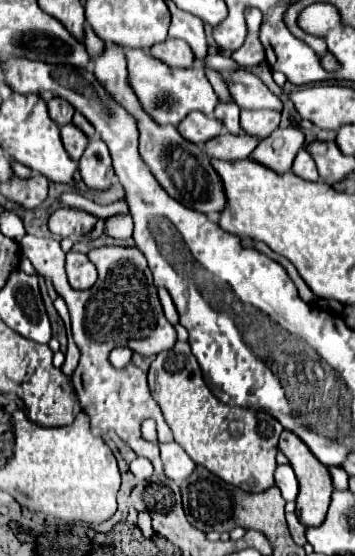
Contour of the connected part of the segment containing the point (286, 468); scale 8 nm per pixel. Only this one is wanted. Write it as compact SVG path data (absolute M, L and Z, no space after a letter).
M279 465L279 467L277 467L275 485L281 489L285 501L295 501L295 499L297 499L299 483L297 483L297 477L295 477L291 465Z

